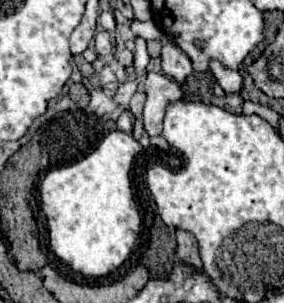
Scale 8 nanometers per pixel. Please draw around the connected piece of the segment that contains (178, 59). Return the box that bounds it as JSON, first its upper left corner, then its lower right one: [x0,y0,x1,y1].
[160,36,192,82]

